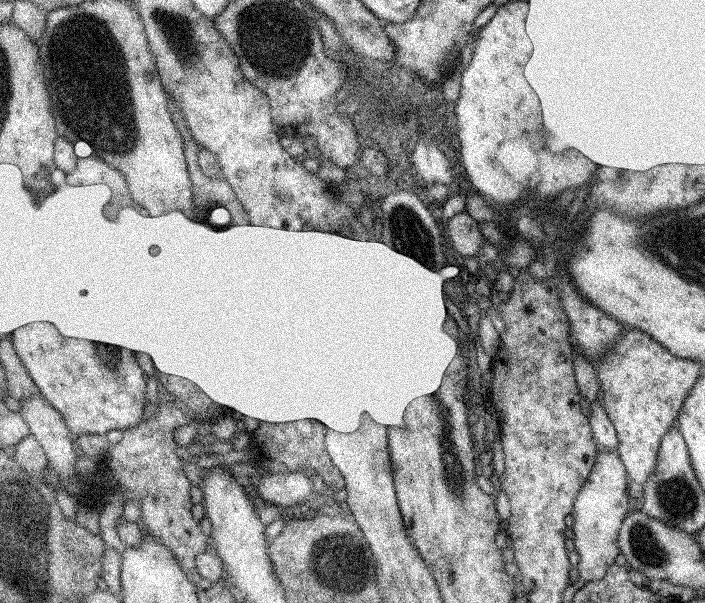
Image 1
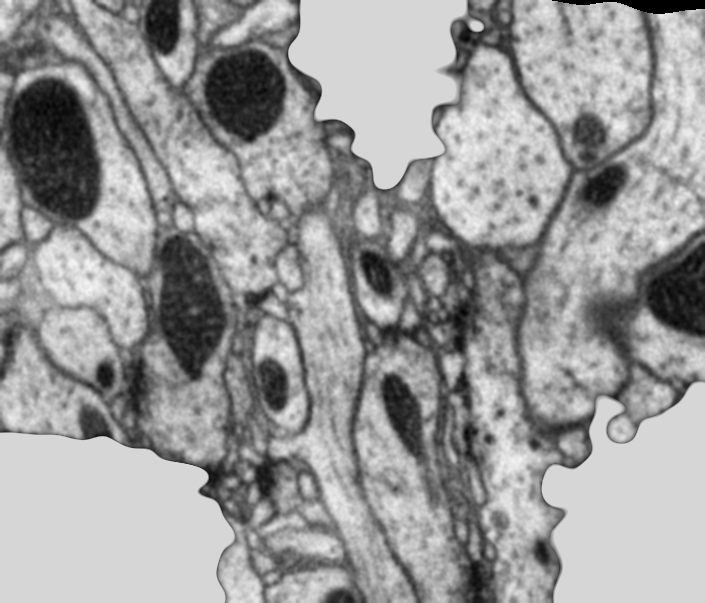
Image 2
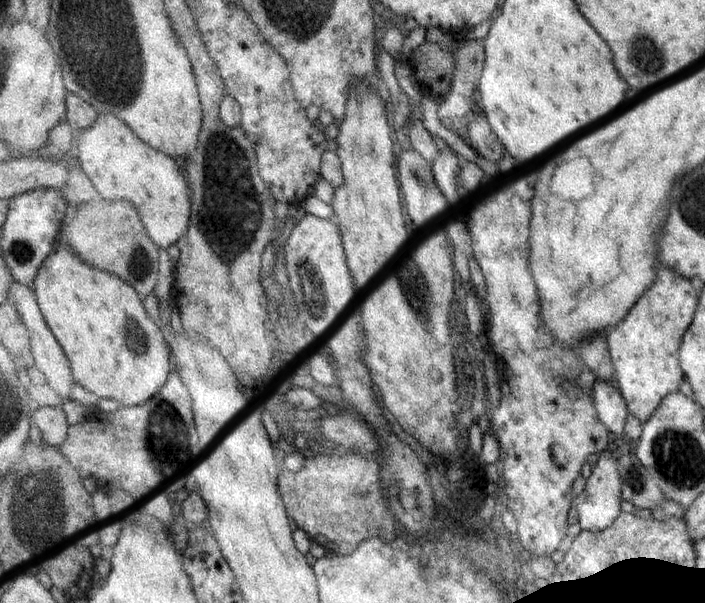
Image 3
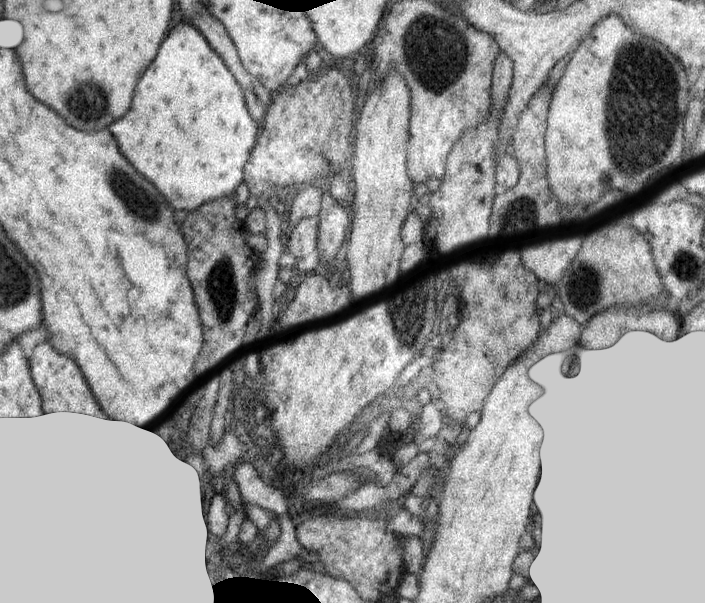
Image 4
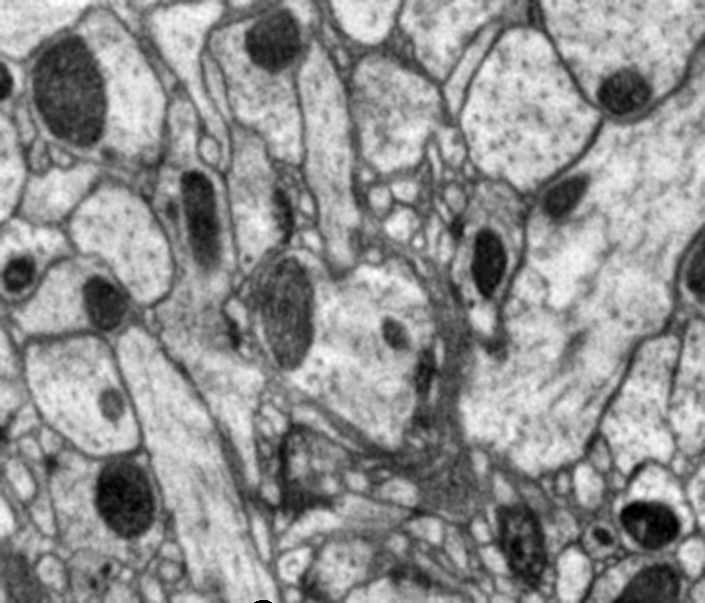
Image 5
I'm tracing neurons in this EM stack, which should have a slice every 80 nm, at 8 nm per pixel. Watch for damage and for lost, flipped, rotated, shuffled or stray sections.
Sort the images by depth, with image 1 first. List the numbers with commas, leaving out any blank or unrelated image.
1, 2, 3, 4, 5

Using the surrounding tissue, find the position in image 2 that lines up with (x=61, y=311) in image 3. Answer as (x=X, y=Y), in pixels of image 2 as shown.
(x=23, y=421)

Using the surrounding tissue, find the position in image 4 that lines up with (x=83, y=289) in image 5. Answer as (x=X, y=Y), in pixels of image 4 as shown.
(x=610, y=267)

